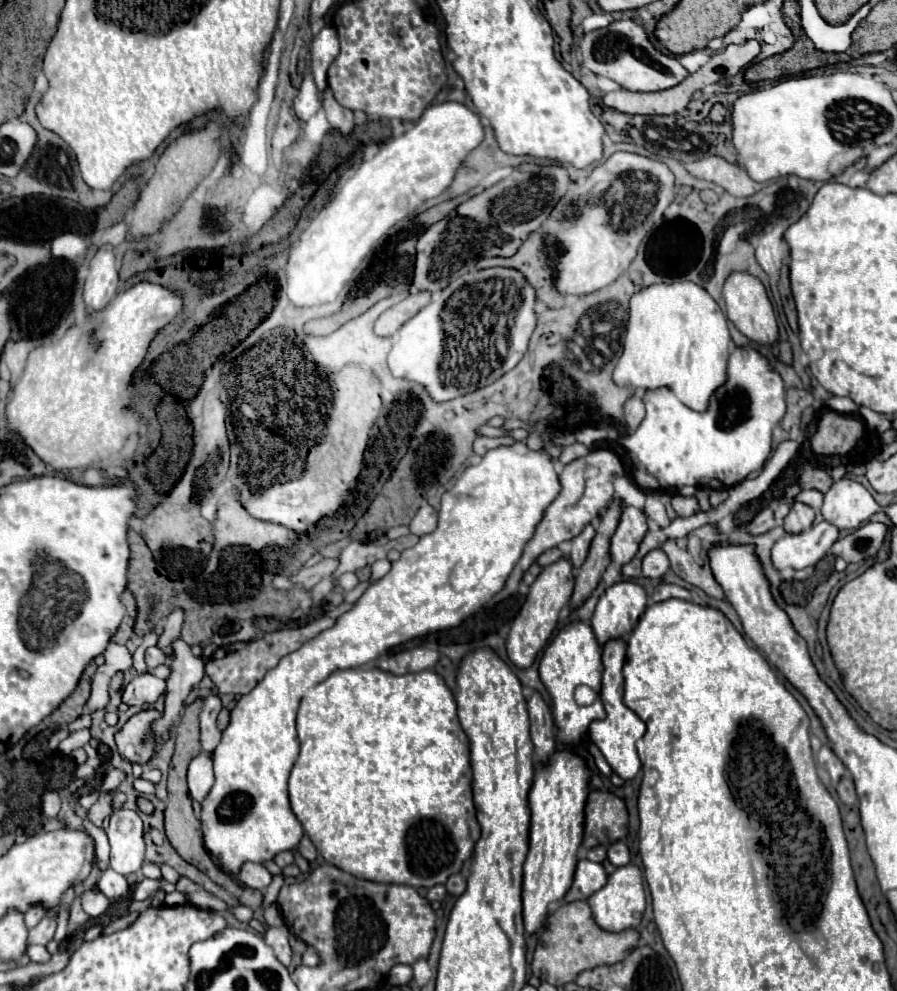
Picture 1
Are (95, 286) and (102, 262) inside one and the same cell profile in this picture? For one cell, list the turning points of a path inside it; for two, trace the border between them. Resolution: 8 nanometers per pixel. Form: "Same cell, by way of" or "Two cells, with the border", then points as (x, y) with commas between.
Same cell, by way of (98, 274)

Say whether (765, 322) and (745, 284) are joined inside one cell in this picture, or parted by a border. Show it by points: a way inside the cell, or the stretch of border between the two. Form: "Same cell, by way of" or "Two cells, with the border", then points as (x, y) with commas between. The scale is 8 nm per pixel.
Same cell, by way of (760, 318)

